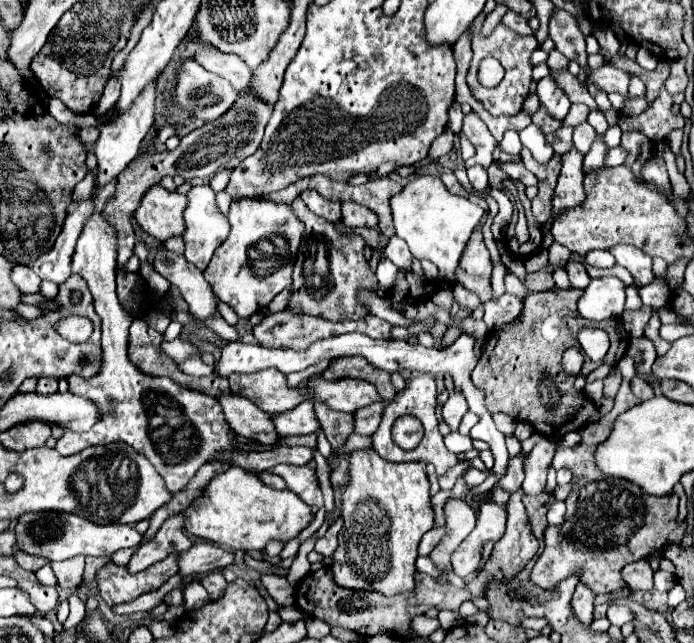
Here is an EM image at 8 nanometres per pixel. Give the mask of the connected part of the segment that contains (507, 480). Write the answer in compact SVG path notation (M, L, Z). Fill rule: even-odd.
M519 456L511 458L509 460L509 468L507 468L507 474L501 478L499 486L503 486L503 490L507 490L509 494L517 492L523 484L523 464L519 460Z

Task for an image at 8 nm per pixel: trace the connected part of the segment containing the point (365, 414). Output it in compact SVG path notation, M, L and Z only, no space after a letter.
M379 400L375 404L369 404L355 412L355 432L359 434L373 434L375 428L381 424L381 416L385 410L385 400Z

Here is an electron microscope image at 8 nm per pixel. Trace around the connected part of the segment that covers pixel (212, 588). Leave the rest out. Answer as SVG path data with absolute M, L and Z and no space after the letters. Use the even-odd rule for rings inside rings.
M209 572L209 574L205 574L201 578L201 584L209 592L211 598L221 598L223 592L225 592L225 588L227 588L227 582L225 582L225 578L223 578L221 572Z

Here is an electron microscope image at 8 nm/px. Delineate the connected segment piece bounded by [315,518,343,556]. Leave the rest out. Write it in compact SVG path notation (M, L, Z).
M339 518L335 524L329 526L329 530L325 532L325 536L317 540L315 550L317 550L319 554L323 554L323 556L331 556L331 554L337 550L337 534L339 534L341 528L343 528L343 522L341 522L341 518Z

